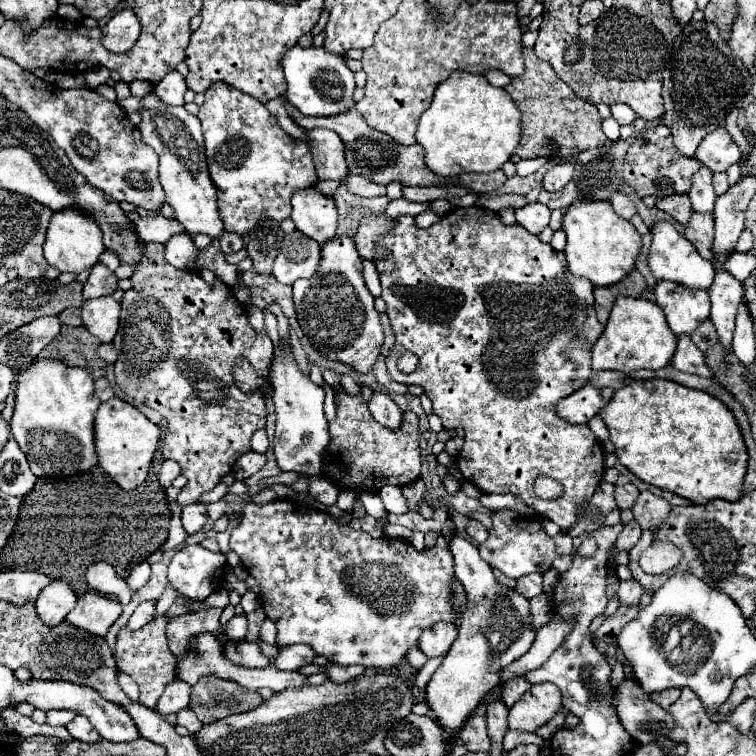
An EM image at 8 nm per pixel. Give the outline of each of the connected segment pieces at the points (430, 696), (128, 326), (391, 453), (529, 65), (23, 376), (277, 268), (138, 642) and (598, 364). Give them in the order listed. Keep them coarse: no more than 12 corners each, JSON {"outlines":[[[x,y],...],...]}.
{"outlines":[[[454,532],[468,604],[426,686],[458,734],[536,638],[530,600]],[[146,244],[116,384],[166,418],[184,508],[266,424],[274,344],[226,284]],[[336,396],[338,456],[322,476],[378,492],[420,474],[420,432],[394,432],[362,396]],[[524,48],[520,158],[602,148],[598,108]],[[88,370],[18,372],[10,428],[34,476],[98,464]],[[294,230],[274,260],[274,278],[312,278],[320,246]],[[166,616],[116,640],[116,664],[154,708],[176,660]],[[618,298],[592,370],[658,370],[676,336],[664,310]]]}

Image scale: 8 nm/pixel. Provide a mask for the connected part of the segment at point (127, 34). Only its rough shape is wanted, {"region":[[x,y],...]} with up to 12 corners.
{"region":[[134,10],[116,12],[102,28],[110,52],[128,52],[140,36]]}

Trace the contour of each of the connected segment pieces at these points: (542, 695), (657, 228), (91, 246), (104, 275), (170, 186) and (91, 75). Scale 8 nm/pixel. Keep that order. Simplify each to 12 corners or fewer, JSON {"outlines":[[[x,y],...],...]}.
{"outlines":[[[532,686],[508,714],[508,728],[536,732],[562,710],[560,690]],[[668,222],[652,226],[648,266],[656,280],[708,288],[710,260]],[[76,210],[54,212],[44,258],[58,272],[92,268],[106,248]],[[96,264],[84,284],[84,300],[108,296],[118,278]],[[154,94],[138,130],[192,236],[224,234],[200,120]],[[96,68],[84,74],[84,86],[98,88],[110,80],[106,68]]]}

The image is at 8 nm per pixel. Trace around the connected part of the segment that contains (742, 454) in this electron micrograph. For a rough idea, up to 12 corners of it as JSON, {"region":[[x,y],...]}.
{"region":[[634,380],[598,416],[642,482],[706,504],[742,496],[732,412]]}

